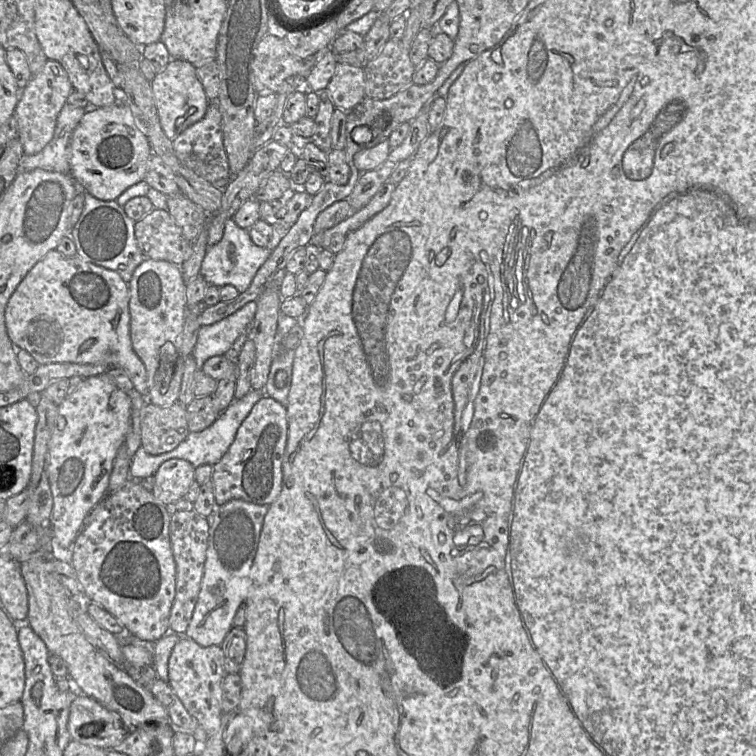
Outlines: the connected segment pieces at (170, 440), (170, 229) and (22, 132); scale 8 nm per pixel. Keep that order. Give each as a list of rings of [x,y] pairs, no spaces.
[[[175,402],[171,406],[146,403],[141,412],[141,446],[151,455],[160,455],[175,449],[190,433],[187,406]]]
[[[154,208],[140,221],[135,222],[135,237],[144,259],[163,260],[181,266],[190,254],[191,243],[183,236],[168,210]]]
[[[51,59],[46,61],[23,89],[20,89],[14,115],[18,124],[18,138],[22,143],[24,154],[37,154],[51,141],[58,115],[73,90],[65,69],[58,61]]]

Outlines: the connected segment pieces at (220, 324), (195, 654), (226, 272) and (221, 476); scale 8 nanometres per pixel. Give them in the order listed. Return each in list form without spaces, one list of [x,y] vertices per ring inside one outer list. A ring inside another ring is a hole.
[[[251,301],[214,324],[200,326],[198,339],[192,352],[197,370],[201,370],[210,357],[224,355],[242,333],[248,332],[256,309],[256,302]]]
[[[186,636],[180,637],[168,660],[168,684],[209,737],[215,734],[221,725],[222,683],[226,674],[224,653],[220,645],[202,647]]]
[[[229,218],[225,221],[221,240],[207,248],[201,264],[200,274],[209,285],[219,288],[225,285],[232,285],[239,293],[243,293],[249,288],[257,271],[267,261],[271,252],[272,250],[268,248],[255,245],[248,230],[239,227],[233,218]]]
[[[264,394],[241,423],[227,452],[213,465],[211,479],[217,506],[232,499],[271,505],[282,490],[282,461],[287,436],[286,408]]]

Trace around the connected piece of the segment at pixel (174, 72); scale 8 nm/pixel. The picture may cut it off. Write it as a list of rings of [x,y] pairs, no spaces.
[[[170,59],[166,67],[151,81],[151,88],[161,127],[172,141],[188,127],[201,120],[210,103],[197,77],[196,67],[185,60]]]

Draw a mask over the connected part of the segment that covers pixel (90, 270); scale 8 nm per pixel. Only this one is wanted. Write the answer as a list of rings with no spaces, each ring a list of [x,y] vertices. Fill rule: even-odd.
[[[54,249],[32,267],[11,295],[5,310],[5,326],[14,346],[26,350],[39,365],[79,363],[123,368],[134,389],[146,395],[148,376],[132,347],[129,301],[128,283],[117,272],[84,261],[79,255],[68,257]]]

